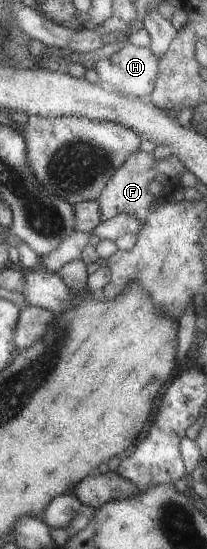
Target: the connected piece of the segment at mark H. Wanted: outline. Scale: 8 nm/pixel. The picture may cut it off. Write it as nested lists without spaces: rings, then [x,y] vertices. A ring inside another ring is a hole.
[[[125,42],[117,52],[107,58],[99,58],[92,68],[96,70],[98,78],[111,86],[116,93],[146,99],[156,79],[158,58],[148,46],[138,47]]]

